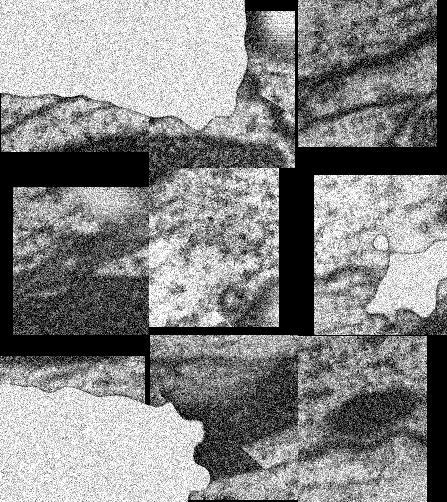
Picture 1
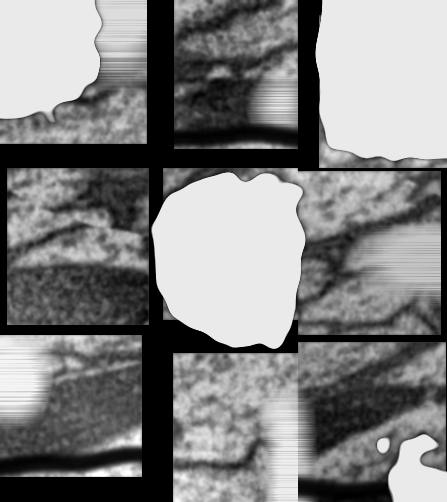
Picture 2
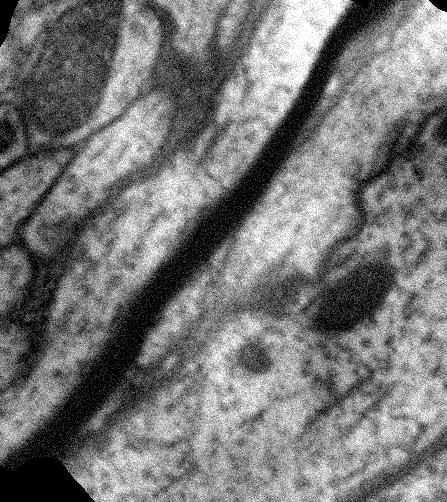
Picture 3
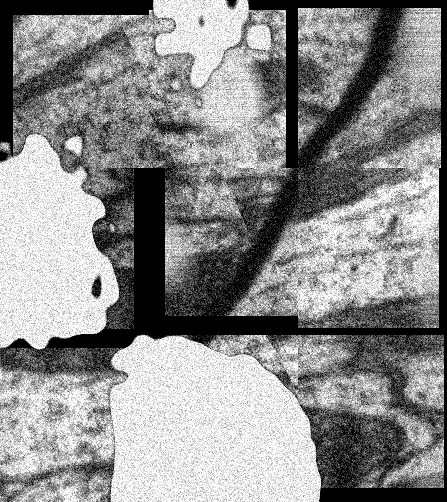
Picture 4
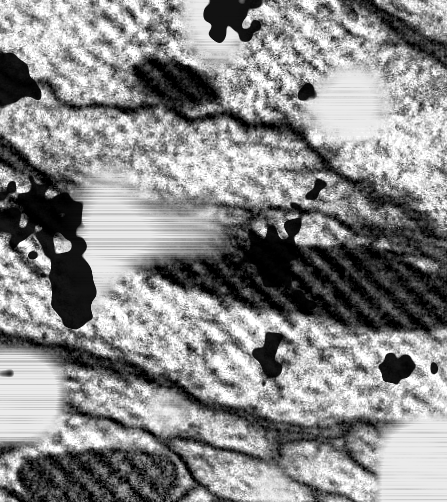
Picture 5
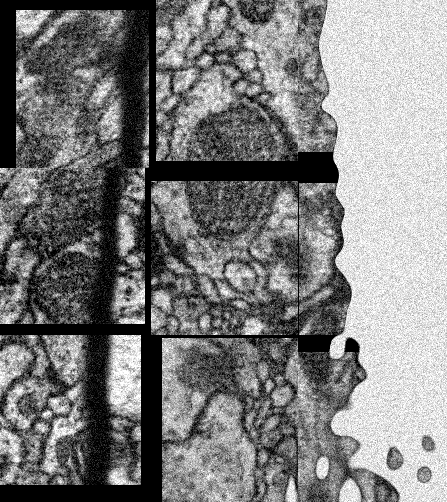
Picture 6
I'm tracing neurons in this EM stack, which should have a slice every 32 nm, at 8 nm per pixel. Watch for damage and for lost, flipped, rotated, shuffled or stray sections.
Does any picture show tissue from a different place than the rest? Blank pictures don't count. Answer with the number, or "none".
6

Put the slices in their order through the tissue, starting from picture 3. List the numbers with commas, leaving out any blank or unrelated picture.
3, 1, 4, 5, 2

